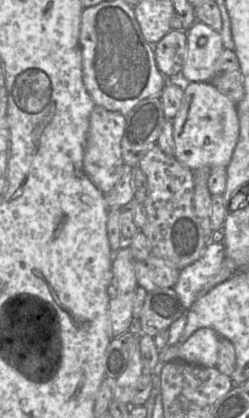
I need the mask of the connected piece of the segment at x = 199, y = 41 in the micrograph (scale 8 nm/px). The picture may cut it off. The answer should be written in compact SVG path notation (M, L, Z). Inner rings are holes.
M195 21L187 31L187 56L181 71L190 82L209 82L216 74L216 61L224 50L219 32Z

